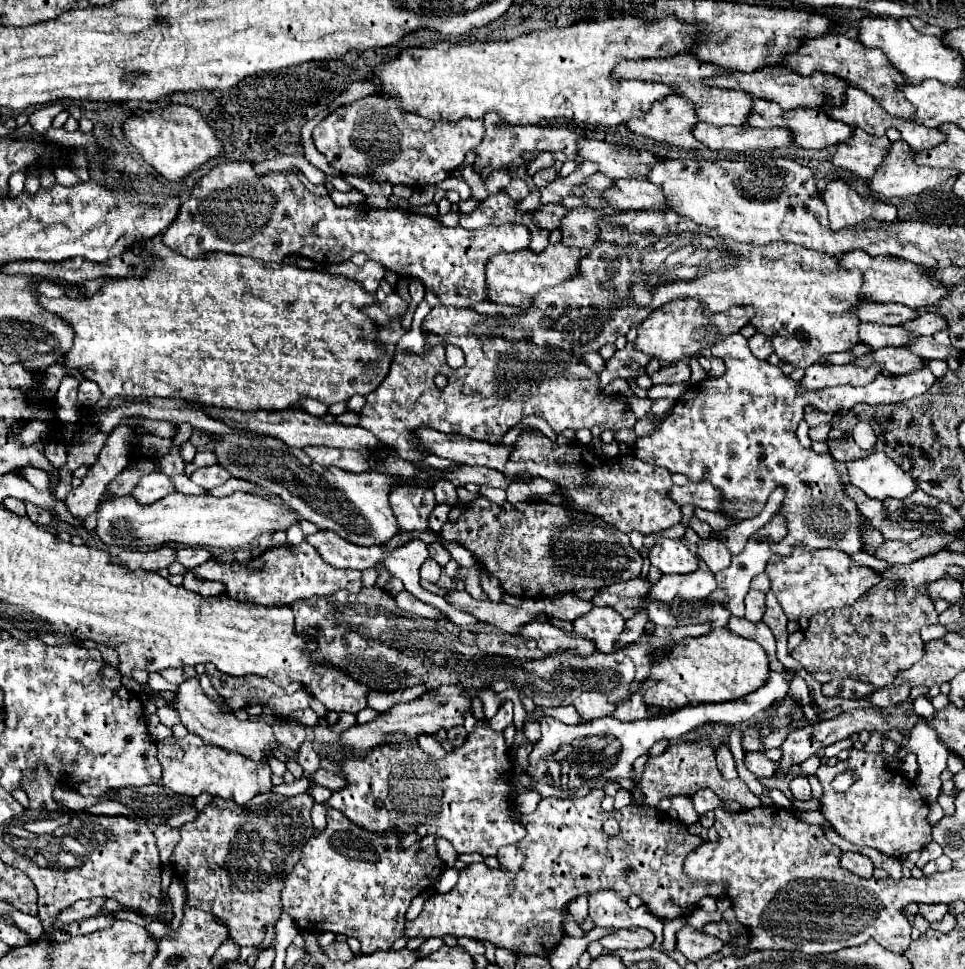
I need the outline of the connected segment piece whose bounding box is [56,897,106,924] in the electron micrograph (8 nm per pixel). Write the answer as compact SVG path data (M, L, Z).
M104 897L79 900L75 902L73 906L70 906L59 913L56 917L56 922L69 924L71 922L80 922L81 920L99 915L105 900Z

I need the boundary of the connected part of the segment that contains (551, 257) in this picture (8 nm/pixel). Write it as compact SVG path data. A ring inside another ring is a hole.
M549 244L545 252L535 254L529 250L511 252L511 254L497 254L487 264L487 286L489 298L495 304L509 304L509 306L525 306L529 308L537 298L537 292L543 288L557 286L573 276L579 274L579 262L589 254L583 248L571 248L565 244Z

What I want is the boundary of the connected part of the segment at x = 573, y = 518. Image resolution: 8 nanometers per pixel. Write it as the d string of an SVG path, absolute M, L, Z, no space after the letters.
M481 496L469 504L469 508L463 510L459 520L455 524L447 522L443 526L441 536L445 540L455 540L461 546L465 546L477 562L495 578L499 578L501 588L517 598L541 598L541 596L553 596L557 592L565 592L565 588L603 588L617 582L633 580L641 574L643 558L639 556L639 550L635 550L629 542L629 536L623 532L617 532L611 524L607 524L603 518L593 516L589 512L579 510L567 510L563 506L553 506L545 502L521 502L521 504L509 504L497 506L489 498Z

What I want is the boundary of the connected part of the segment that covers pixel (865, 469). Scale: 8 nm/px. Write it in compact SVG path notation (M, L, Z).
M871 452L867 458L851 460L847 464L849 482L861 488L869 498L907 498L919 486L913 476L903 472L891 458L883 452Z

